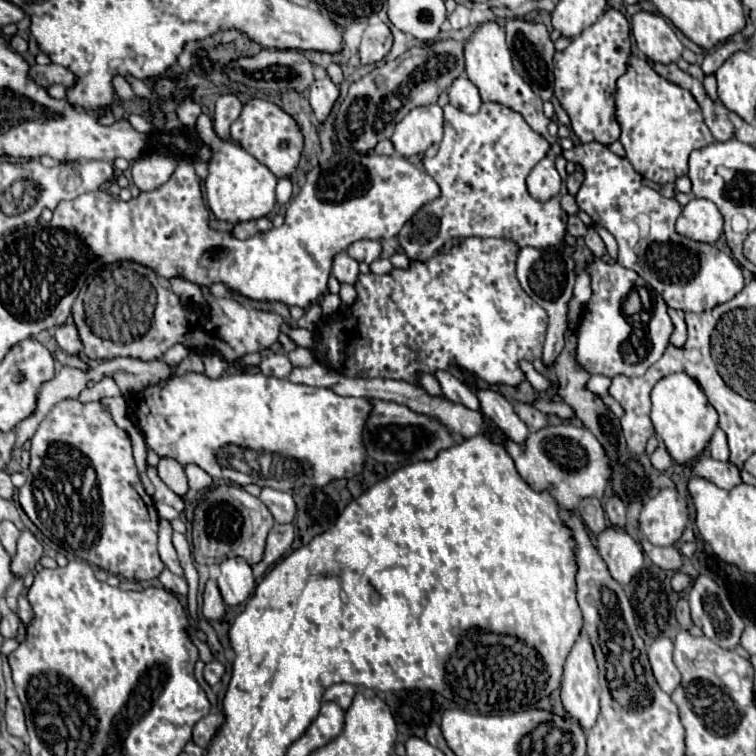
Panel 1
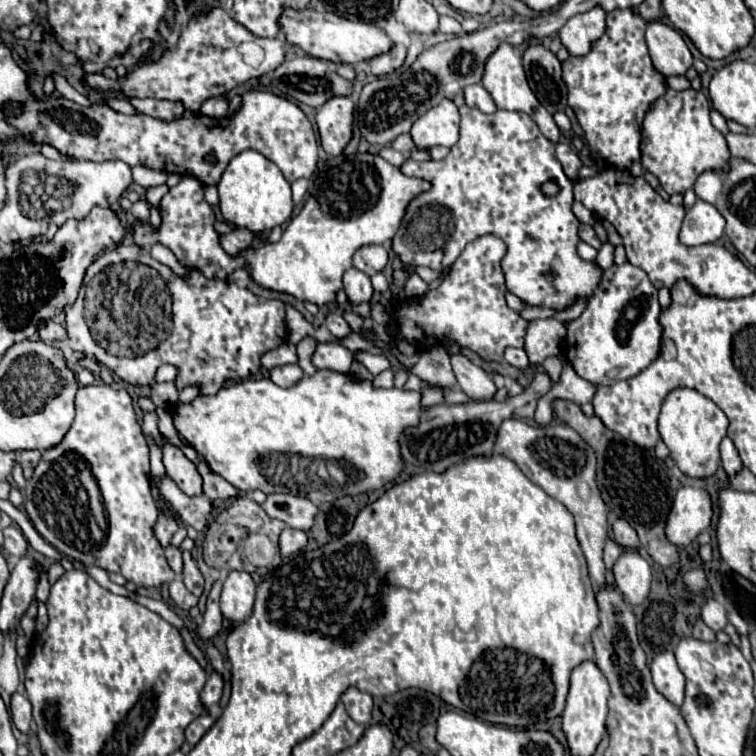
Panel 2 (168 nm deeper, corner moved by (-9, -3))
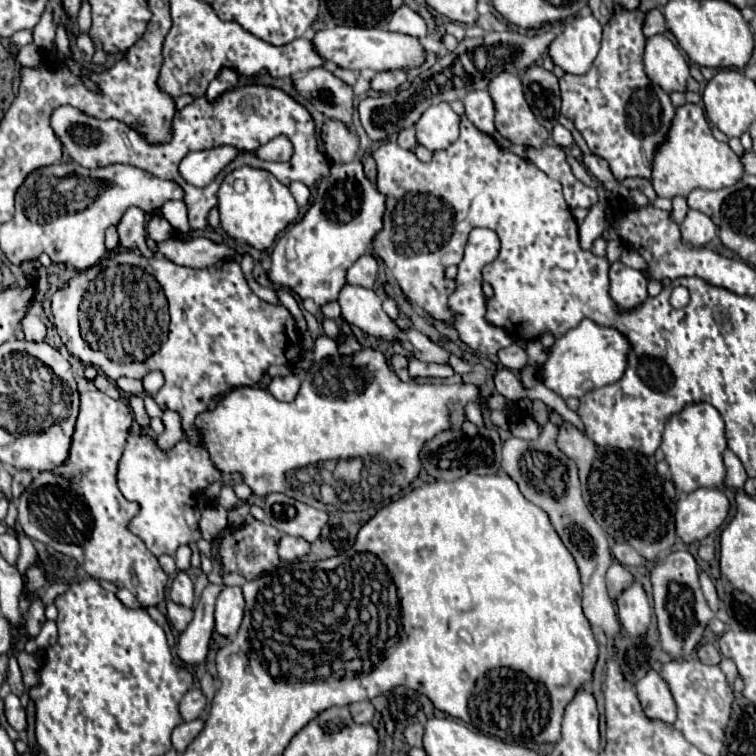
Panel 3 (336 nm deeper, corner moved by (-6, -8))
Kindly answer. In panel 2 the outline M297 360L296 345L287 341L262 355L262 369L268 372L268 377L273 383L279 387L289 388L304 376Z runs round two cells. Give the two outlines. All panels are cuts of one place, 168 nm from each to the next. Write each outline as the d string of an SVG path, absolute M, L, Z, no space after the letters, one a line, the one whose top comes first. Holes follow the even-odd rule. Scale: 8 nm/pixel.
M287 341L262 355L262 369L265 372L269 372L270 369L277 366L297 364L297 360L296 345Z
M287 364L270 369L268 377L279 387L289 388L304 376L304 371L297 364Z

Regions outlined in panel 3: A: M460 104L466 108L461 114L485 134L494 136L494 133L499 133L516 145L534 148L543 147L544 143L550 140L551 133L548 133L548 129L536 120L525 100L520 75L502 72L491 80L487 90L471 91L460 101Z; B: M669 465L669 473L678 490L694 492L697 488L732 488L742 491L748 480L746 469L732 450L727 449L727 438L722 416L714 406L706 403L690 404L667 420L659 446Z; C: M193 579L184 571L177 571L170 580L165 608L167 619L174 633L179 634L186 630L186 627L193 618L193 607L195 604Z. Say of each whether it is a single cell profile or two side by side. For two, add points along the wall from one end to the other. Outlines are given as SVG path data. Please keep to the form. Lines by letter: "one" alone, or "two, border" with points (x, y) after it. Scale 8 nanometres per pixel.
A: two, border (487, 90), (494, 104), (494, 127), (497, 132)
B: two, border (726, 448), (722, 455), (726, 470), (725, 485)
C: two, border (166, 599), (168, 598), (175, 603), (192, 608)

